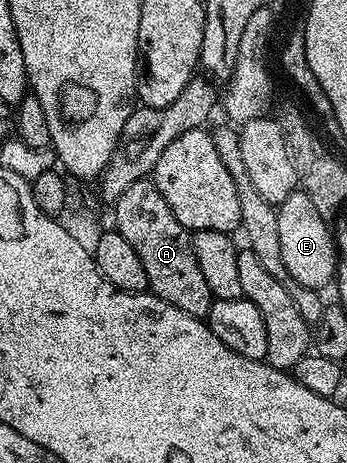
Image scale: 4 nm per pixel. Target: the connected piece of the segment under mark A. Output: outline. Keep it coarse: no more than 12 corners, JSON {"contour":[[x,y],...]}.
{"contour":[[151,178],[114,204],[148,291],[204,319],[213,298],[192,235]]}

